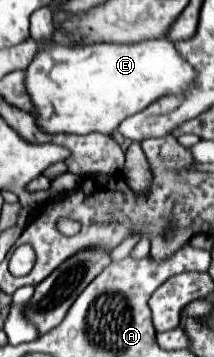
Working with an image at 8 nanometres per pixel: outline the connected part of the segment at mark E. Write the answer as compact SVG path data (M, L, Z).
M150 40L138 44L92 44L64 48L58 44L44 46L34 62L26 68L26 92L36 108L36 126L42 132L58 134L112 134L118 124L146 108L154 98L182 92L194 80L194 68L178 54L170 40Z

